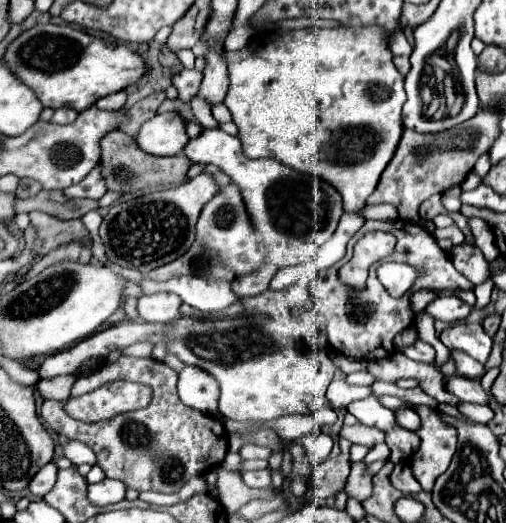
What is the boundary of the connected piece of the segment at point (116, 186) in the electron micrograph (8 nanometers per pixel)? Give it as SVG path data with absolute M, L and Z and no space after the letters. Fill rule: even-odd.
M113 130L101 140L101 164L103 164L107 190L125 192L125 194L131 194L135 190L155 186L155 184L179 184L185 180L187 168L191 166L187 156L159 158L159 156L149 156L143 150L137 150L137 144L133 142L133 138L129 138L121 130Z

